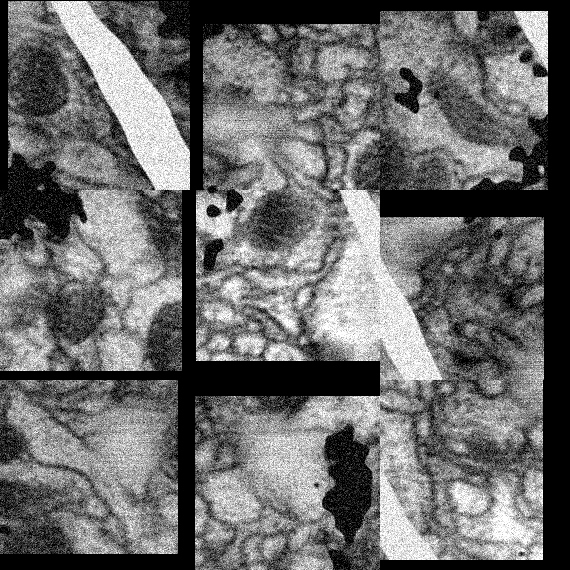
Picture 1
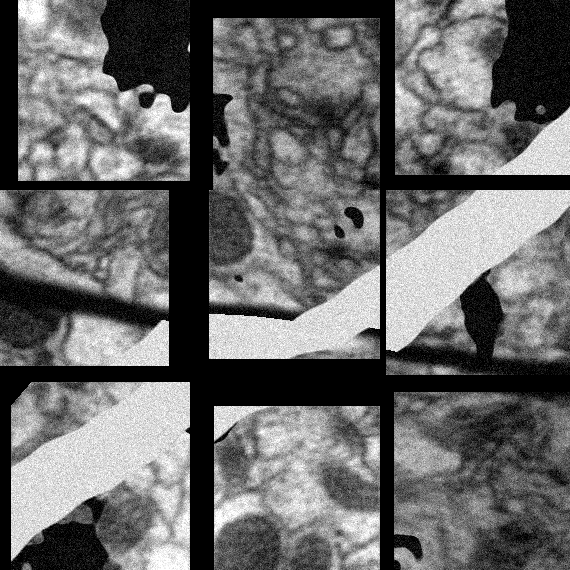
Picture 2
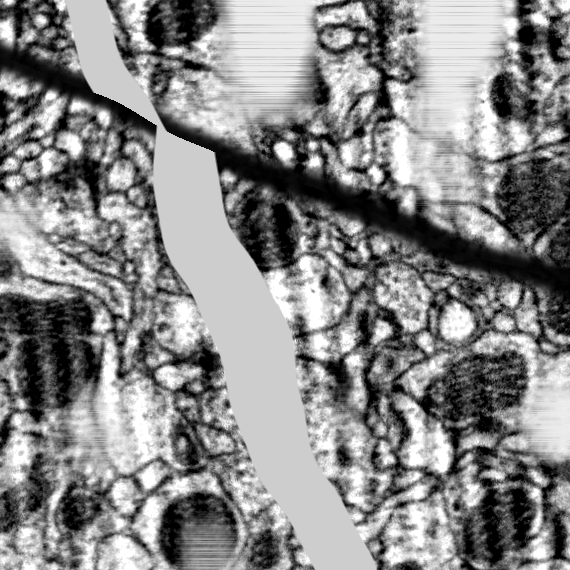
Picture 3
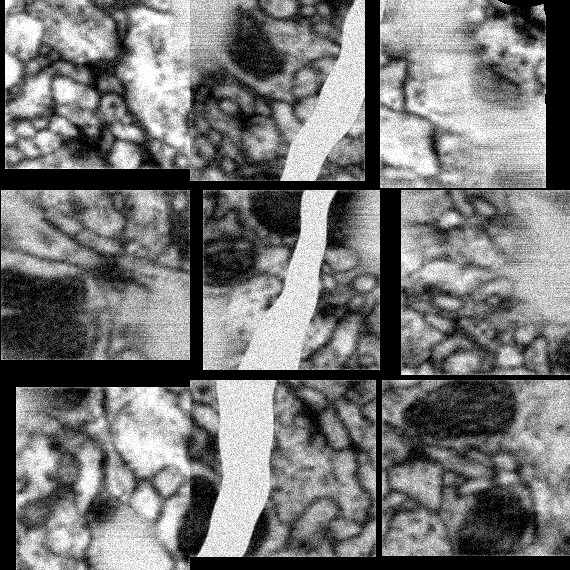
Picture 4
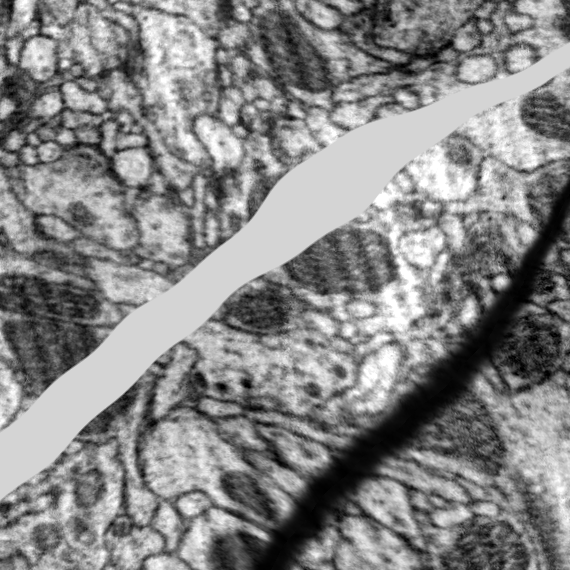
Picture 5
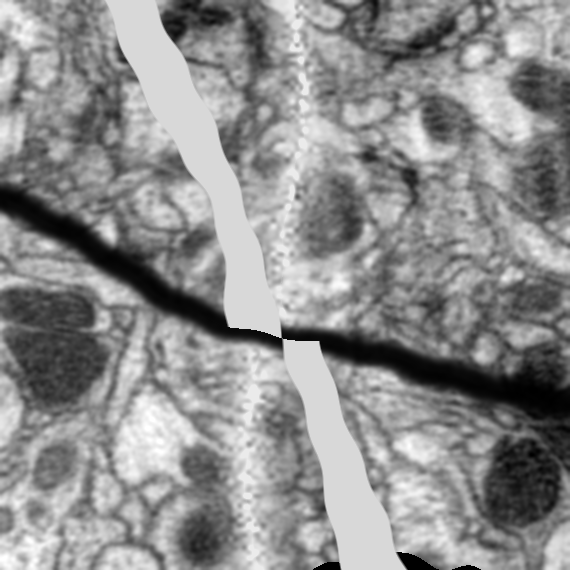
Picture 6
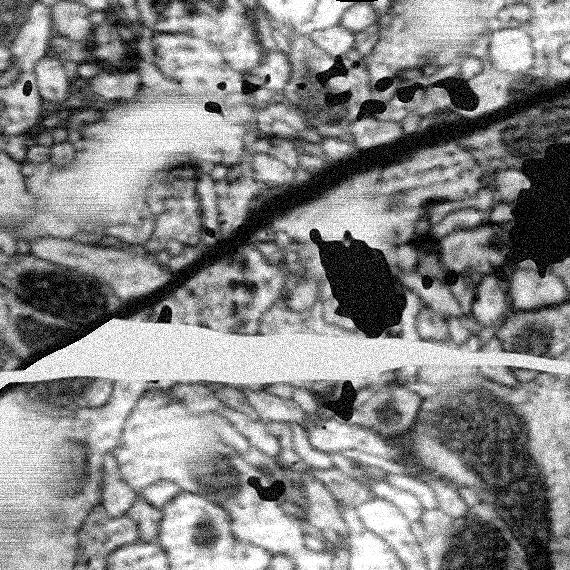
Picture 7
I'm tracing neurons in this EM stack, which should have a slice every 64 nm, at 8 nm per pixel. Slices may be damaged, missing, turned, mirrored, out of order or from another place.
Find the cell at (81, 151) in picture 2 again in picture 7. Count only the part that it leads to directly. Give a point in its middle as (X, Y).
(63, 154)

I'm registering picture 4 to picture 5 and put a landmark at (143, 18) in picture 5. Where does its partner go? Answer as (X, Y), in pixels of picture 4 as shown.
(130, 12)

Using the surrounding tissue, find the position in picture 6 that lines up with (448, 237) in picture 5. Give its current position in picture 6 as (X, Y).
(419, 197)

